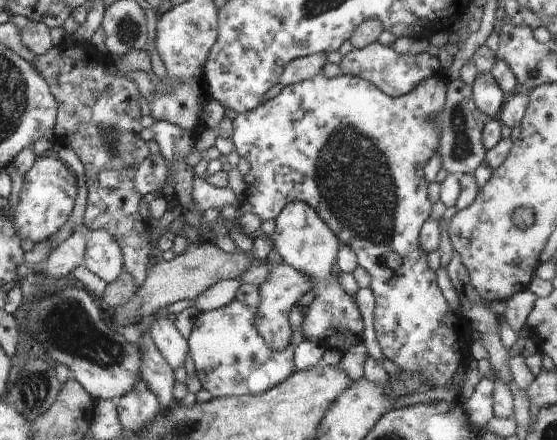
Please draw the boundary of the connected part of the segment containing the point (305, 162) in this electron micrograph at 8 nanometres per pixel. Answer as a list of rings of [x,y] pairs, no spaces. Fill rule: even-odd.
[[[323,74],[311,76],[309,79],[285,86],[276,97],[270,99],[263,105],[258,105],[251,111],[238,114],[232,121],[233,136],[231,137],[235,152],[234,155],[245,157],[251,165],[250,173],[255,176],[254,184],[248,186],[244,195],[244,202],[240,205],[235,222],[239,223],[241,216],[248,211],[255,213],[260,219],[276,219],[283,207],[292,201],[303,200],[308,203],[318,214],[319,217],[335,232],[341,242],[348,245],[357,255],[358,265],[361,266],[371,278],[369,289],[373,291],[375,299],[374,308],[374,329],[377,341],[381,346],[384,357],[388,357],[396,363],[403,372],[416,373],[427,380],[431,388],[441,387],[452,382],[453,374],[461,363],[461,345],[459,344],[459,325],[462,325],[461,314],[449,308],[449,304],[437,286],[437,276],[427,266],[427,256],[419,243],[418,237],[421,226],[429,220],[432,203],[427,197],[427,180],[424,178],[424,165],[434,156],[439,145],[439,128],[432,121],[434,117],[441,113],[446,100],[447,80],[445,75],[439,74],[424,79],[413,91],[392,98],[385,95],[378,87],[375,87],[367,80],[362,80],[357,76],[343,74],[336,78],[325,78]],[[390,253],[397,253],[401,257],[401,266],[397,270],[387,267],[386,259]]]

